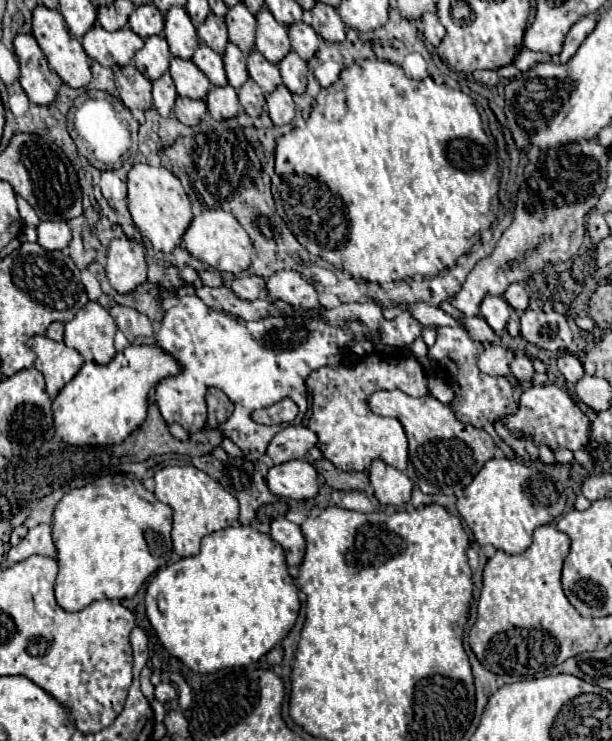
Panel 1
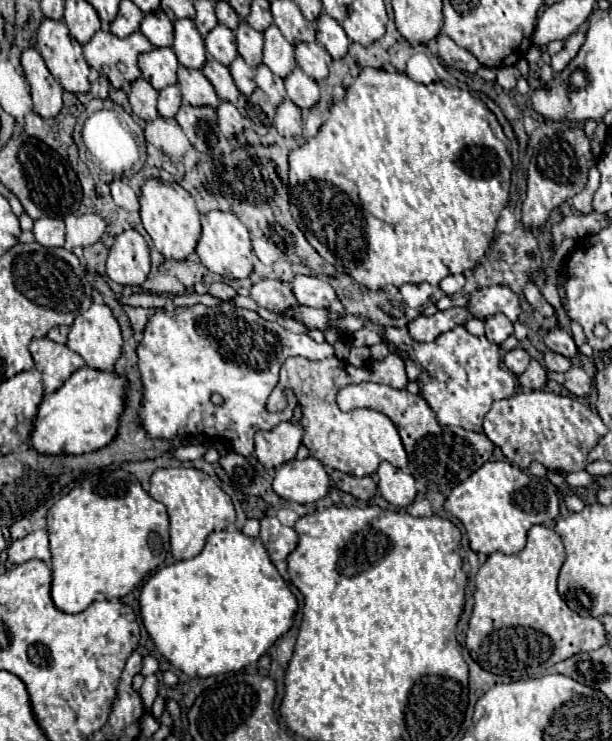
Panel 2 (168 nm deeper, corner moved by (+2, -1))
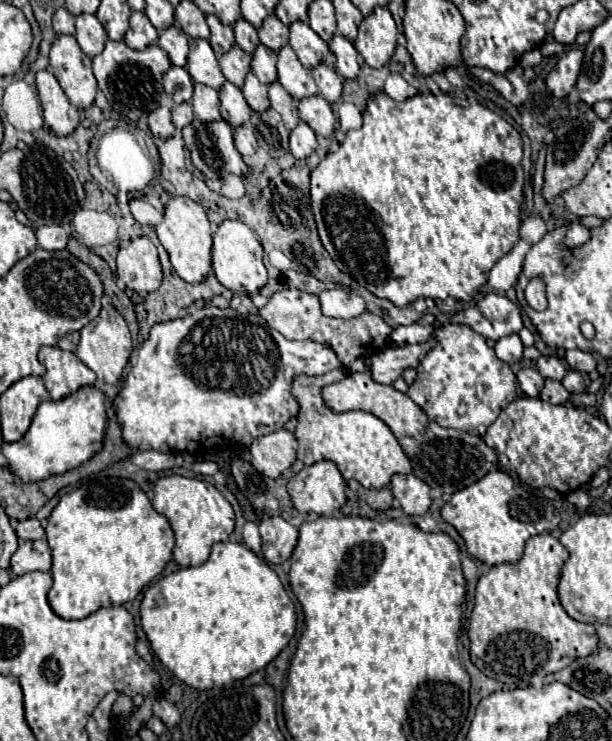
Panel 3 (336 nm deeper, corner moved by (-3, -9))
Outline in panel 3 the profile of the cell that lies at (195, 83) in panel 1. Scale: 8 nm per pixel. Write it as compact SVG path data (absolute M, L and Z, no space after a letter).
M195 84L191 104L193 104L195 116L201 122L215 122L215 120L221 118L221 114L219 114L219 94L217 94L217 90L213 90L205 84Z

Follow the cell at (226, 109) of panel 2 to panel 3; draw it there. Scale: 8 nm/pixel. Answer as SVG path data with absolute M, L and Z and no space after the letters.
M245 124L241 128L235 128L233 136L235 136L235 146L243 154L243 158L247 158L247 156L251 156L255 152L257 140L255 140L255 134L253 134L253 128L251 126Z

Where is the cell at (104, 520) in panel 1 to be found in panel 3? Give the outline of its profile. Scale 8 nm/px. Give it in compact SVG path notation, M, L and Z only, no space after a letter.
M97 474L69 494L63 494L47 520L47 542L53 556L53 586L49 590L49 606L65 620L81 620L103 606L125 604L133 600L155 576L163 572L171 560L175 546L171 524L155 512L145 492L129 478Z

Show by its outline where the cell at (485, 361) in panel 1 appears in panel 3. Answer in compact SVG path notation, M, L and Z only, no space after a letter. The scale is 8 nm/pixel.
M521 368L517 372L517 380L519 380L519 388L529 396L529 398L539 398L541 390L543 390L543 376L533 370L533 368Z

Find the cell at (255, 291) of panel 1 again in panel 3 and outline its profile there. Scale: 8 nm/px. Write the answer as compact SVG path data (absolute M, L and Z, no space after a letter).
M279 290L271 296L269 304L263 306L259 310L259 314L265 318L265 322L279 330L287 340L313 340L313 342L321 342L321 344L329 344L337 358L341 360L343 366L349 366L351 362L355 362L361 354L367 352L369 344L377 342L377 350L383 348L385 344L389 344L389 336L393 332L393 328L389 324L385 324L385 320L377 314L365 312L357 318L349 318L349 320L341 320L341 318L329 318L321 312L321 304L319 298L315 294L303 292L303 290Z

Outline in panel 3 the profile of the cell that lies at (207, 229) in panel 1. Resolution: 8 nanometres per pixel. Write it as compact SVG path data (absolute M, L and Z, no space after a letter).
M225 220L219 224L219 230L213 236L213 272L217 280L237 292L237 294L255 294L267 284L267 270L263 264L263 246L257 240L257 234L243 222Z

